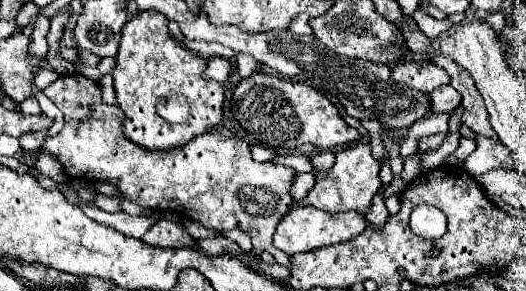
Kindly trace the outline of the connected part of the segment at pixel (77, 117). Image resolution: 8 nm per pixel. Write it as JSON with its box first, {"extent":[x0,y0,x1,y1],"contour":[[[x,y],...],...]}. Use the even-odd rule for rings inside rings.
{"extent":[40,74,296,266],"contour":[[[82,74],[60,76],[44,94],[66,114],[66,124],[60,134],[46,138],[40,152],[56,156],[68,176],[82,180],[118,178],[122,194],[134,204],[176,212],[200,222],[204,228],[244,230],[250,234],[254,250],[266,250],[280,266],[292,266],[292,258],[272,246],[272,234],[294,204],[290,196],[290,186],[296,176],[294,168],[274,162],[256,162],[250,144],[240,138],[226,138],[218,132],[198,136],[190,140],[190,144],[170,152],[144,150],[124,138],[122,110],[116,104],[104,104],[100,86]]]}

